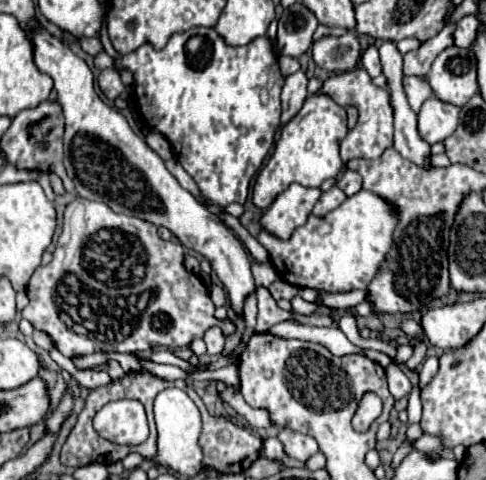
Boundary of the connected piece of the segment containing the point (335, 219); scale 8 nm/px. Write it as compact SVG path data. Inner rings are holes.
M361 189L323 217L311 213L307 223L299 227L289 241L279 241L261 231L259 243L265 245L271 265L287 283L323 291L349 291L365 289L367 283L371 283L381 261L385 259L387 247L391 247L393 229L395 213L391 207L387 207L387 203L383 203L377 195Z

